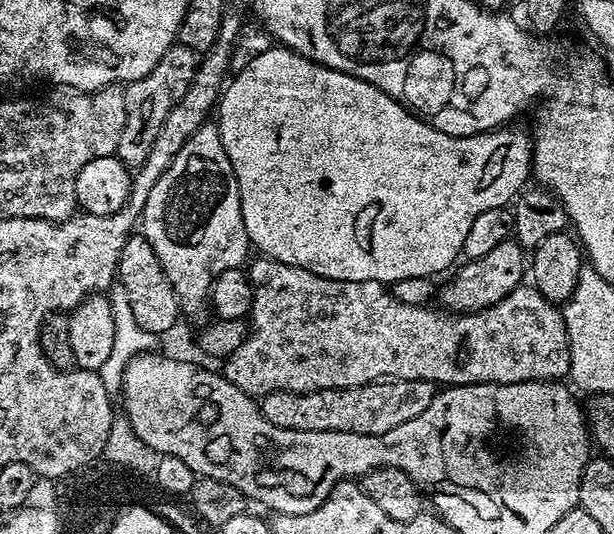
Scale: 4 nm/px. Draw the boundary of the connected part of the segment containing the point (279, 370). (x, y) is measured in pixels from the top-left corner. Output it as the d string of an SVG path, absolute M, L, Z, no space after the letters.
M256 256L251 259L246 273L252 284L252 313L250 315L250 329L246 340L223 363L222 373L224 378L234 384L244 394L263 396L273 394L279 390L289 390L295 394L306 392L318 392L319 390L345 390L355 386L365 386L371 382L381 380L395 380L398 382L413 382L422 380L439 384L441 387L472 386L475 382L501 382L502 384L514 384L515 382L554 382L569 377L571 368L570 344L567 338L567 326L564 323L564 315L553 303L546 301L542 292L538 292L531 284L521 284L510 292L498 304L487 306L485 310L477 310L470 314L453 313L449 316L443 309L429 308L428 306L415 306L414 304L402 304L382 282L343 282L342 280L330 280L318 276L314 272L306 272L306 268L298 268L290 264L282 264L273 258Z

